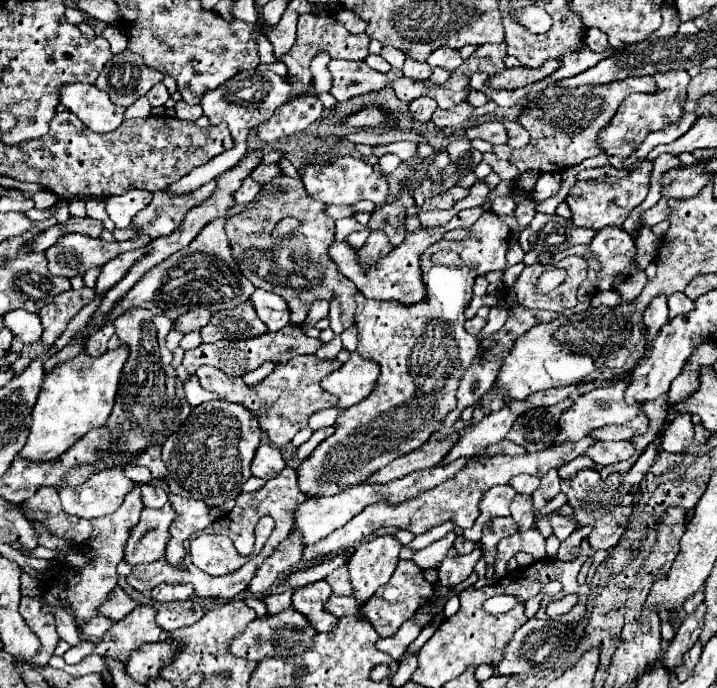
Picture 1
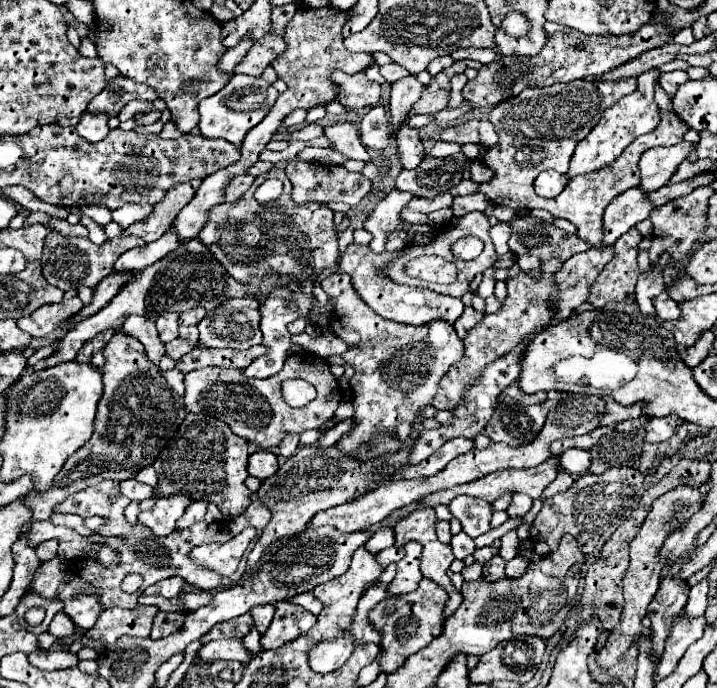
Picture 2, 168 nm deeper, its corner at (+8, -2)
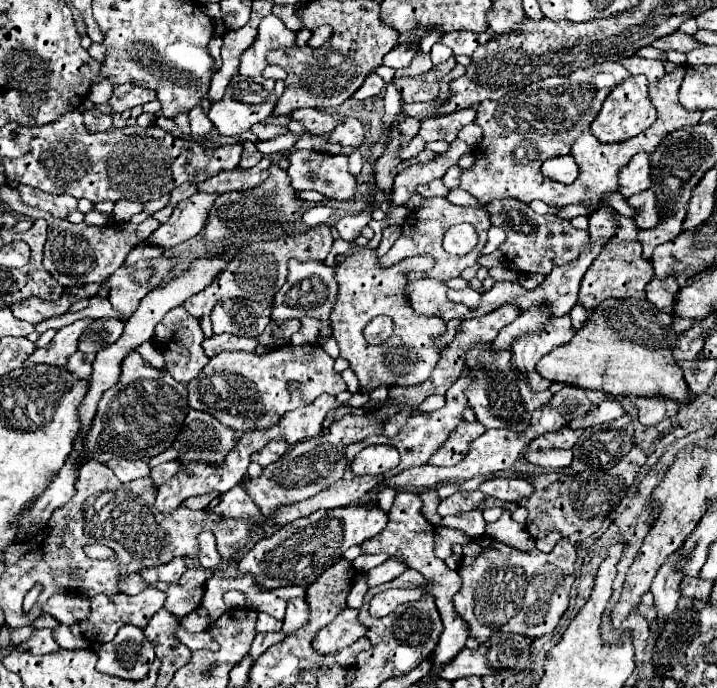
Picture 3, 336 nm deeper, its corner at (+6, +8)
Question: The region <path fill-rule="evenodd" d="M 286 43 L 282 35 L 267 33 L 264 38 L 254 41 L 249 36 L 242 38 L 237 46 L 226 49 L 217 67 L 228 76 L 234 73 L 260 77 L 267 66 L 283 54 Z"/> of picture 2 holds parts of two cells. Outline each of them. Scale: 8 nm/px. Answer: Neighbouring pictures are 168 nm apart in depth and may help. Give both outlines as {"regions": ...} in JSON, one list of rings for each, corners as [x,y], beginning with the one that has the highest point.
{"regions":[[[[267,33],[264,38],[254,41],[253,46],[247,51],[247,55],[234,69],[234,73],[260,77],[267,66],[283,54],[286,43],[282,35]]],[[[249,36],[242,38],[241,42],[237,43],[237,46],[233,48],[226,49],[225,53],[221,55],[217,67],[219,71],[228,76],[234,75],[234,69],[237,64],[245,58],[247,51],[254,44],[254,39],[251,39]]]]}

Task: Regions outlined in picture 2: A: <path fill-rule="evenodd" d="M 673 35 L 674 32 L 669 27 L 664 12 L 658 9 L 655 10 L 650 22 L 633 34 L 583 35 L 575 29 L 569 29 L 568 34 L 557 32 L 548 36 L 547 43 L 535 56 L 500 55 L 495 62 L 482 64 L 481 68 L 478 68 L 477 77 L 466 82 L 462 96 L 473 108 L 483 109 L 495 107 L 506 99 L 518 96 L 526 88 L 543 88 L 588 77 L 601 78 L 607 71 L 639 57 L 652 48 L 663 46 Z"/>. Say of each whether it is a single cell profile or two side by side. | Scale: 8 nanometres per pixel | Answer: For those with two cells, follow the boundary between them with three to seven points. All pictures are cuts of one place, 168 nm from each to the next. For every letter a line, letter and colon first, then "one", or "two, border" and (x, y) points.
A: one

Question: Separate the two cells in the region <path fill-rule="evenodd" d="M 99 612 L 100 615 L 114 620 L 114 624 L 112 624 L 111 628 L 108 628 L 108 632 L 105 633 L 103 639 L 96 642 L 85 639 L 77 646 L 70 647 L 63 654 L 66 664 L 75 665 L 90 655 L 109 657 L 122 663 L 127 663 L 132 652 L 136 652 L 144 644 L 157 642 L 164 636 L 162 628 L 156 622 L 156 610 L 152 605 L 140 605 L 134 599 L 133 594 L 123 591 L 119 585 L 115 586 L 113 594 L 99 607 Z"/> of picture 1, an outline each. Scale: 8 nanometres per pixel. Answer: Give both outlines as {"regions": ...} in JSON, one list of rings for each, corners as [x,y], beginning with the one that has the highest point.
{"regions":[[[[119,585],[115,586],[113,594],[99,607],[100,615],[111,620],[122,620],[127,614],[139,607],[139,602],[134,599],[133,594],[123,591]]],[[[151,604],[139,605],[138,608],[134,608],[134,611],[127,614],[122,620],[114,621],[114,624],[112,624],[111,628],[108,628],[108,632],[105,633],[103,639],[96,642],[85,639],[85,641],[80,642],[77,646],[70,647],[63,654],[63,659],[65,659],[66,664],[75,665],[84,660],[86,656],[98,655],[127,663],[132,652],[136,652],[144,644],[157,642],[163,638],[164,634],[162,628],[156,622],[155,613],[156,610]]]]}

